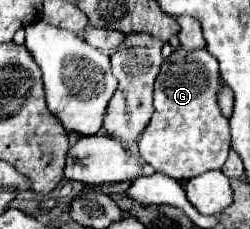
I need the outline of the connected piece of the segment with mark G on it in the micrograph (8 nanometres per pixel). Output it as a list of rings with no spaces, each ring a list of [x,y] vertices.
[[[206,49],[174,51],[172,61],[162,63],[156,79],[156,113],[138,141],[140,157],[156,171],[178,181],[192,179],[210,169],[222,169],[230,151],[230,125],[216,103],[220,87],[218,61]]]

